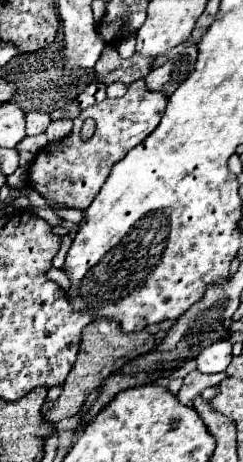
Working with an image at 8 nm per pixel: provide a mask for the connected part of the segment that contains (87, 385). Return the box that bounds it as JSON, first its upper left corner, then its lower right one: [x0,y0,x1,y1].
[45,319,155,423]

